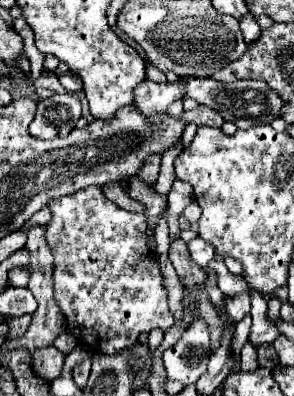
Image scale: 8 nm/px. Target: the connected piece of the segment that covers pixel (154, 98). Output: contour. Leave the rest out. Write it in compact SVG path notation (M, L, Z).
M142 80L134 92L134 106L146 116L148 124L160 122L160 116L168 112L168 106L182 98L182 80L158 84L152 80Z

